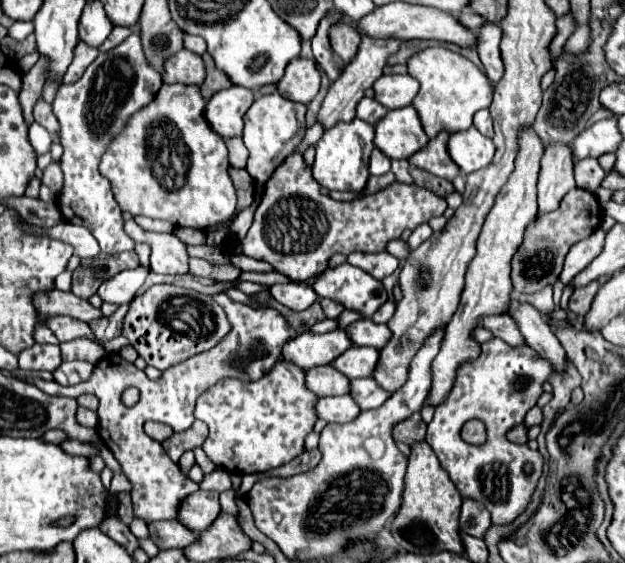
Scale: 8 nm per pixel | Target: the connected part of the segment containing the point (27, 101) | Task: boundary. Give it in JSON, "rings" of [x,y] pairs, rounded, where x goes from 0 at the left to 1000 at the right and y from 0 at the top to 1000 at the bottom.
{"rings":[[[66,99],[61,110],[35,137],[35,163],[29,171],[32,171],[35,202],[38,202],[45,224],[54,217],[53,192],[54,181],[58,181],[54,174],[58,174],[58,167],[64,167],[64,160],[69,160],[77,112],[77,103]]]}

